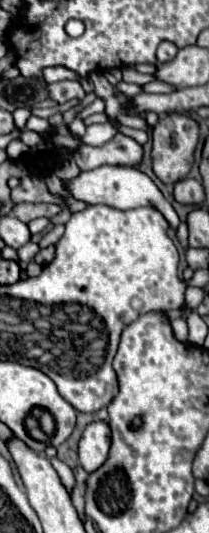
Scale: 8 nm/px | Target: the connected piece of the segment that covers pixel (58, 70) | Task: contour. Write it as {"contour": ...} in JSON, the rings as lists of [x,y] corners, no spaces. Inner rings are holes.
{"contour":[[[47,67],[45,69],[45,81],[47,83],[55,83],[55,81],[61,81],[61,79],[75,79],[77,75],[65,67]]]}

